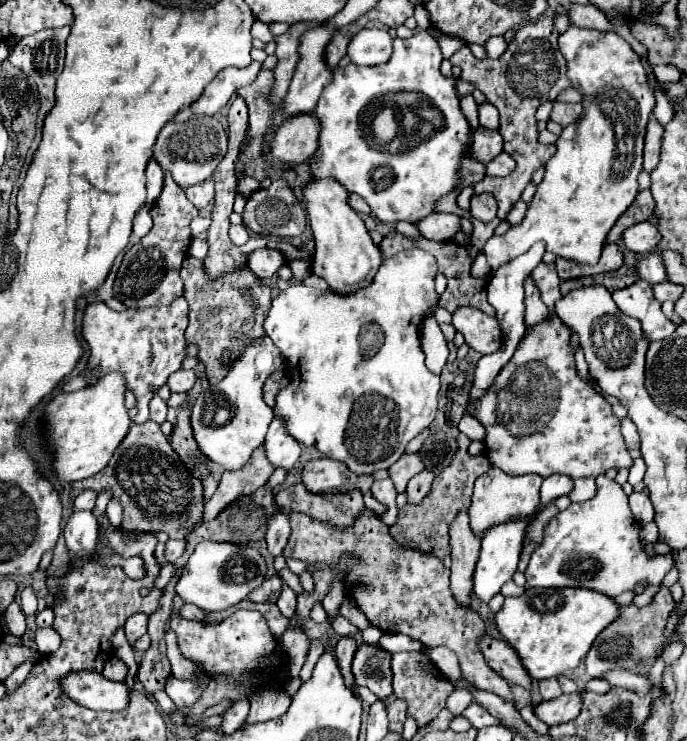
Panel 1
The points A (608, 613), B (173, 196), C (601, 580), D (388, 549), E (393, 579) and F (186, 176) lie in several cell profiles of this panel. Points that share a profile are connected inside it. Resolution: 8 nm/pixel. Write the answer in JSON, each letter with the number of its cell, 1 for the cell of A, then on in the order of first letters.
{"A":1,"B":2,"C":3,"D":4,"E":4,"F":5}

